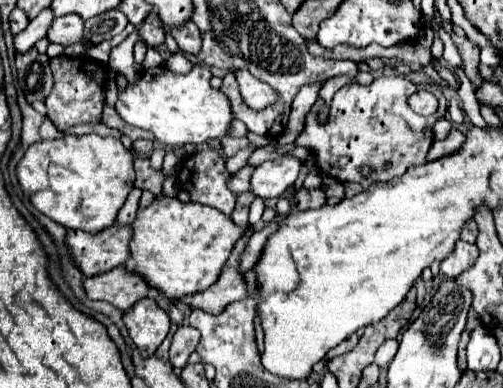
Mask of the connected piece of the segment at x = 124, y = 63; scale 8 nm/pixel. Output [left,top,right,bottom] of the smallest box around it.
[108,30,142,80]

